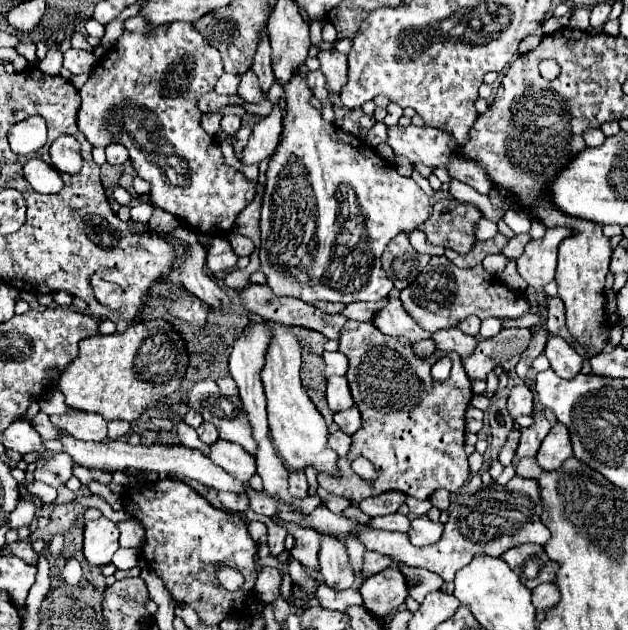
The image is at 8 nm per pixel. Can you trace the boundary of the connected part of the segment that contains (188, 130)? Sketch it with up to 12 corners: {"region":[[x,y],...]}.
{"region":[[186,21],[124,31],[80,89],[152,203],[228,235],[254,199],[202,129],[220,53]]}

